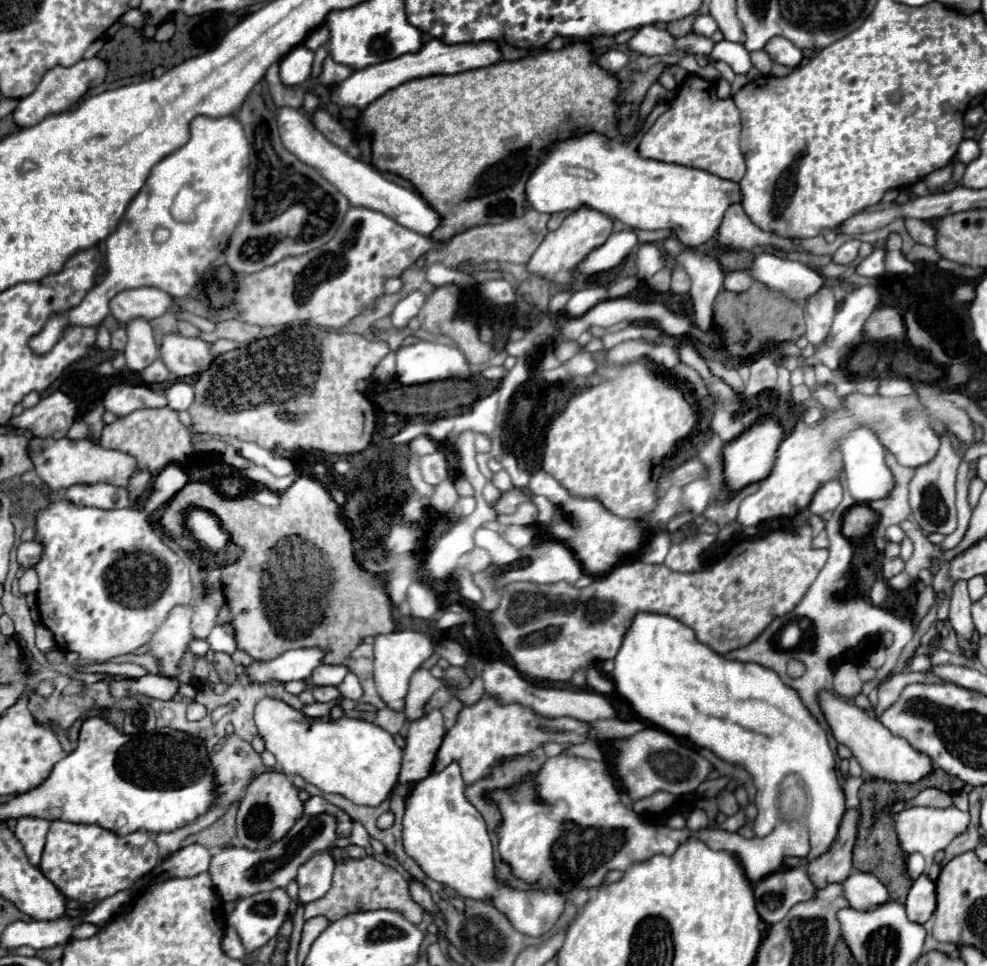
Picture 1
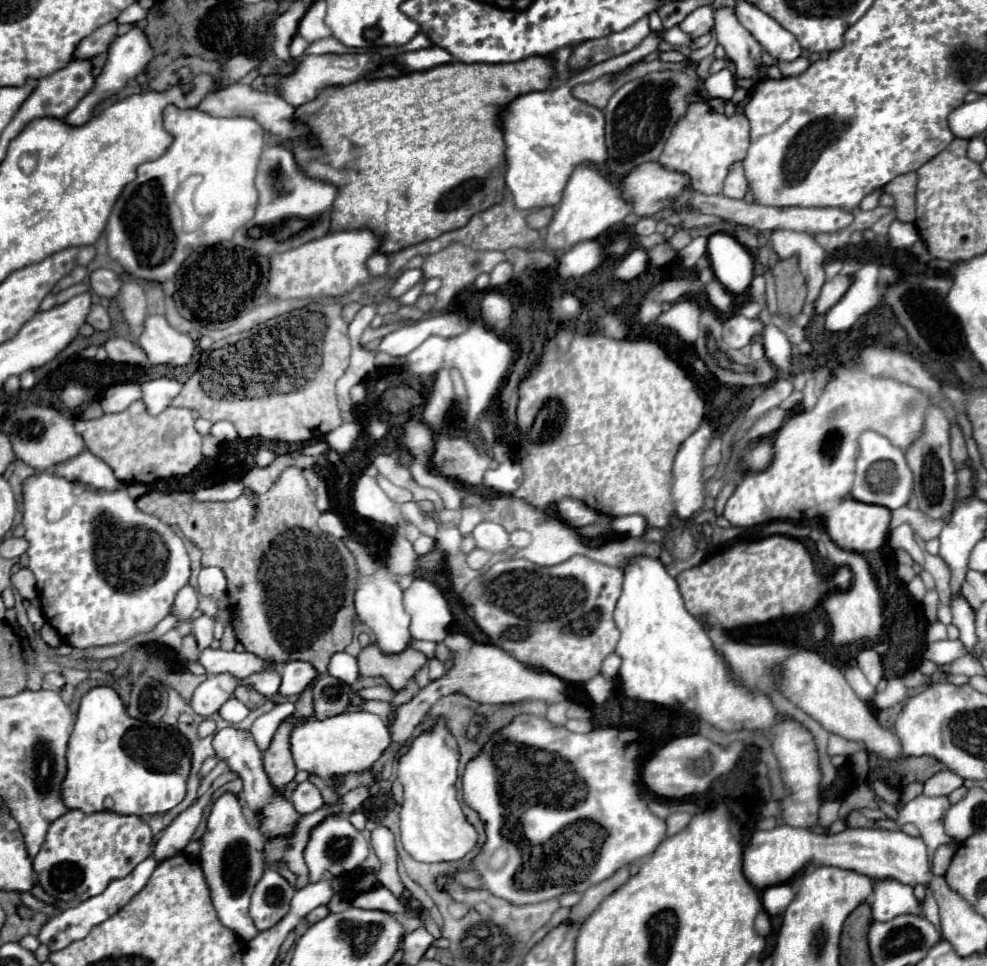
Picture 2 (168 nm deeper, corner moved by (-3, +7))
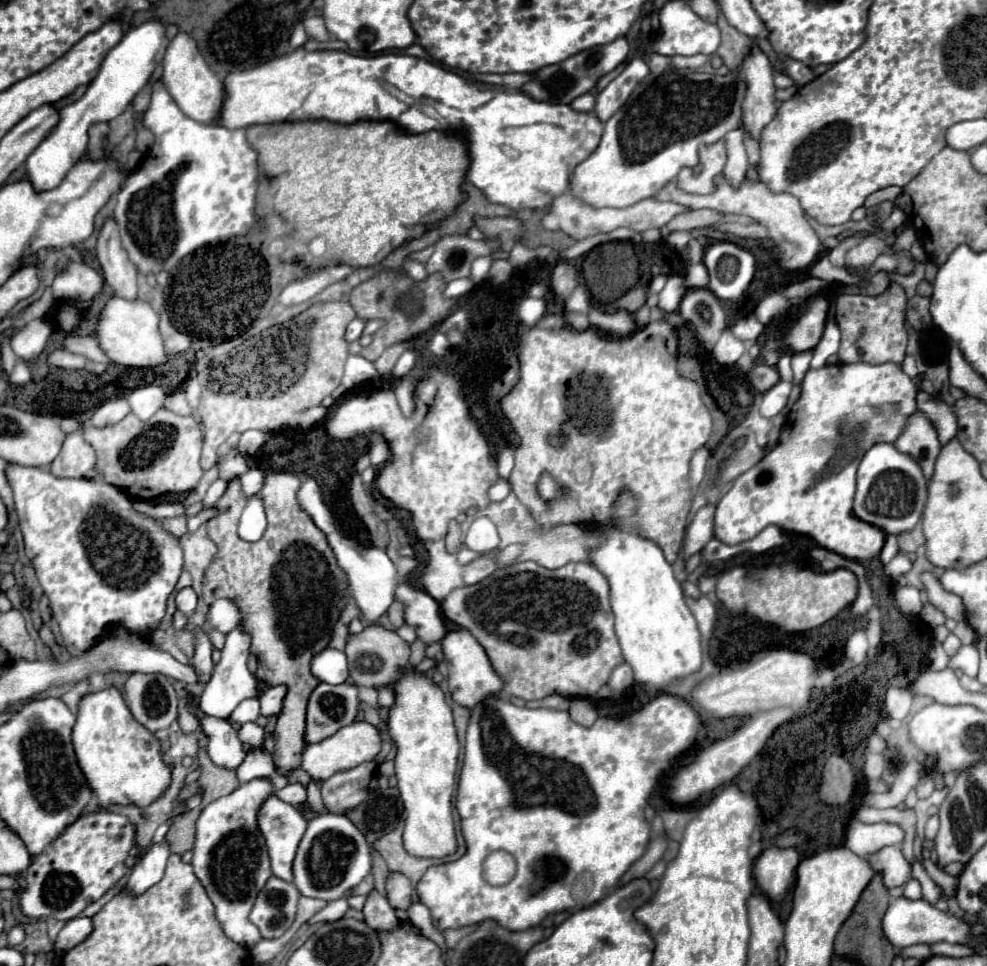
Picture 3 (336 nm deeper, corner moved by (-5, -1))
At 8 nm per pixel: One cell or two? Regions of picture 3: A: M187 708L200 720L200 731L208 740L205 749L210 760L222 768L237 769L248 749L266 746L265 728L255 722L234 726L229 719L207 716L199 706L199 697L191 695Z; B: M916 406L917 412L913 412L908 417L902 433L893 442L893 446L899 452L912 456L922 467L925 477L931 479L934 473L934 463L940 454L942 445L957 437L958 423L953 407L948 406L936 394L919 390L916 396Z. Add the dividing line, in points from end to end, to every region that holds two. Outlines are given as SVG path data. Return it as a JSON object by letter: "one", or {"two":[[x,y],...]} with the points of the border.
{"A":{"two":[[236,726],[237,737],[248,748]]},"B":{"two":[[917,411],[919,410],[929,420],[935,429],[937,439],[942,444]]}}

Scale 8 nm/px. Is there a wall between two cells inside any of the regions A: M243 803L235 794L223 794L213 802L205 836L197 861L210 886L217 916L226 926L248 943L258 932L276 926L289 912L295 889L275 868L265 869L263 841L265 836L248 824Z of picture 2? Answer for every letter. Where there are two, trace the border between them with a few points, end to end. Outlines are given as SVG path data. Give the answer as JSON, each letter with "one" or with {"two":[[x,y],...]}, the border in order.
{"A":{"two":[[265,869],[254,884],[246,912],[250,921],[259,930]]}}

